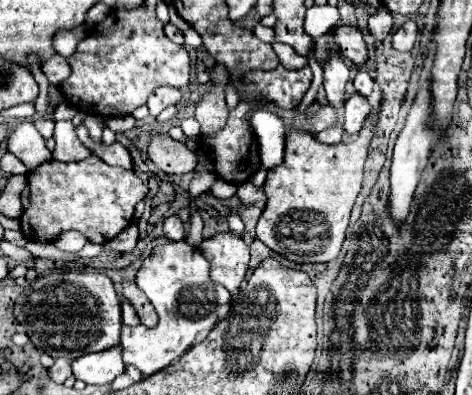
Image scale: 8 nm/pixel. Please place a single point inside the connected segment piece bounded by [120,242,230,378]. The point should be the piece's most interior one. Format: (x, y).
(175, 278)

